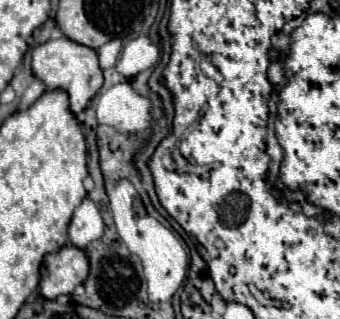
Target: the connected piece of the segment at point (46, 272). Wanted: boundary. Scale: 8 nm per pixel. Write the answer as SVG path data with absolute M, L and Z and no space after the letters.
M65 245L57 253L43 259L39 271L39 291L45 299L55 299L57 295L71 295L77 285L87 279L89 263L85 251Z

